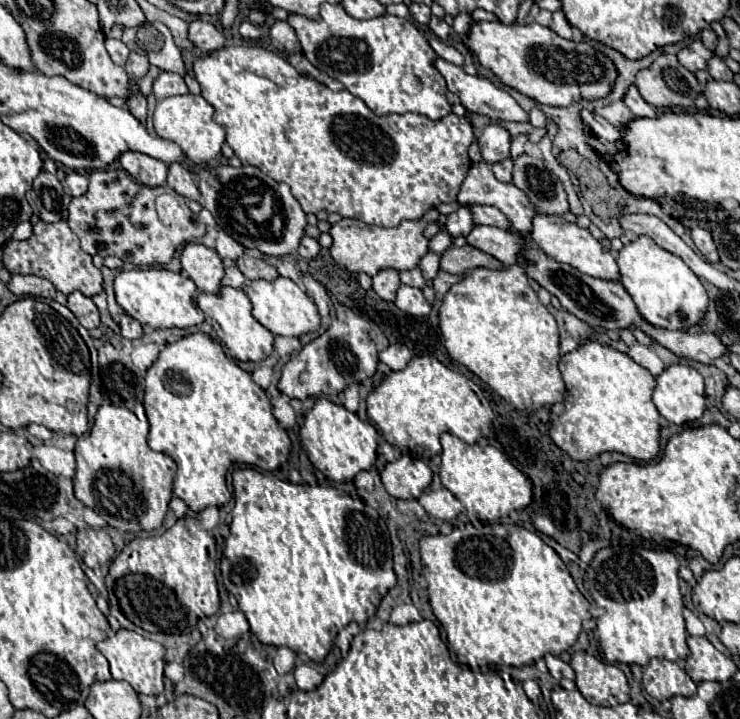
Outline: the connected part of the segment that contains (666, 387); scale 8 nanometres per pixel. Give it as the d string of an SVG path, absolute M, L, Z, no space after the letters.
M670 365L656 377L654 405L668 423L700 419L706 409L704 379L688 365Z

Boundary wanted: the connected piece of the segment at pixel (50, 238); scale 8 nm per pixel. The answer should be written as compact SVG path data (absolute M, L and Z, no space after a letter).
M38 221L34 225L32 237L18 241L10 239L4 247L4 267L14 275L14 273L28 273L36 277L44 277L54 283L54 287L66 295L80 291L86 297L92 297L102 291L102 273L100 269L94 267L92 257L80 249L78 237L70 231L66 221L58 223L46 223Z

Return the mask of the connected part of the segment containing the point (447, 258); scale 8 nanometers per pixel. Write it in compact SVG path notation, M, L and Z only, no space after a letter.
M470 245L446 249L442 253L440 267L448 273L454 273L454 275L464 275L464 273L468 273L470 269L476 269L476 267L504 269L504 265L496 257L490 257L488 253L482 253L480 249L470 247Z

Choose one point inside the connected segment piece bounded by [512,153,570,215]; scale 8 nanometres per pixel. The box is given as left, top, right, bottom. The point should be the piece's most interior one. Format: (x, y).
(546, 194)

